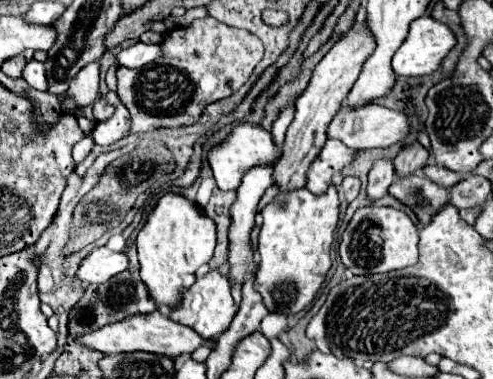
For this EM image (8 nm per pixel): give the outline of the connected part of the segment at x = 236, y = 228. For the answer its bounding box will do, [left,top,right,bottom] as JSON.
[227,161,275,283]

